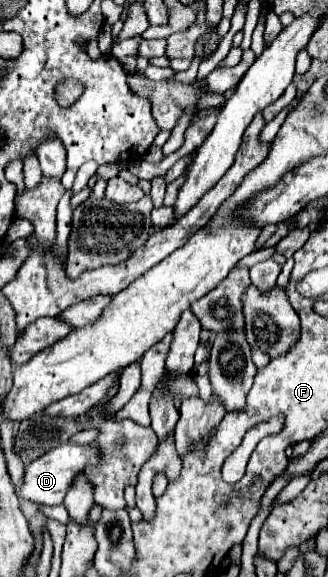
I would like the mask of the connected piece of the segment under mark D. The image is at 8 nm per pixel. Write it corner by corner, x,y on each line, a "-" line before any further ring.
94,442
88,444
62,444
42,454
38,460
26,464
24,484
16,490
20,500
28,500
34,504
64,504
66,492
72,488
74,480
86,472
88,466
98,466
102,462
102,448

